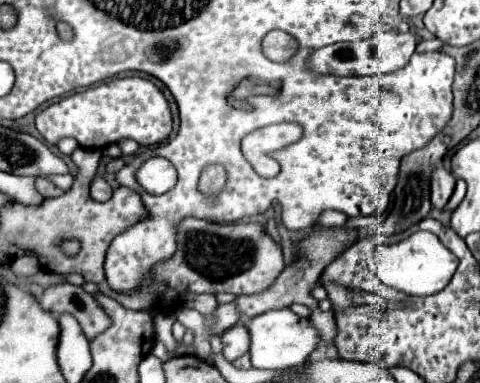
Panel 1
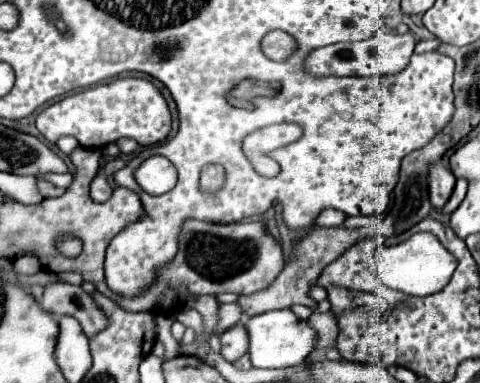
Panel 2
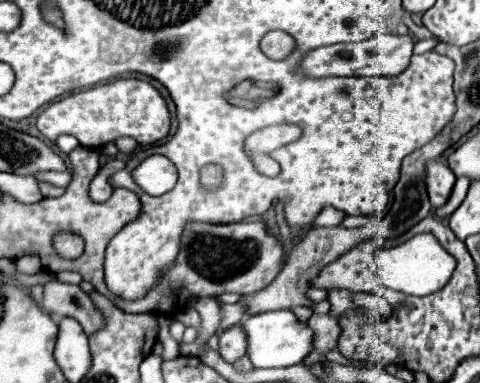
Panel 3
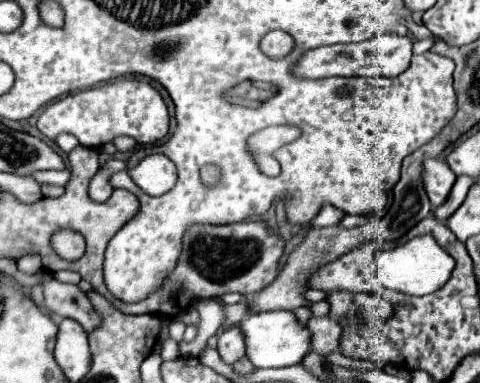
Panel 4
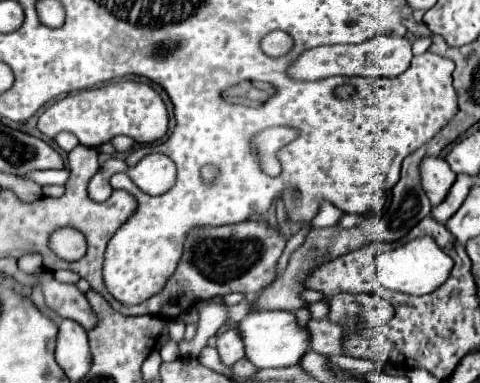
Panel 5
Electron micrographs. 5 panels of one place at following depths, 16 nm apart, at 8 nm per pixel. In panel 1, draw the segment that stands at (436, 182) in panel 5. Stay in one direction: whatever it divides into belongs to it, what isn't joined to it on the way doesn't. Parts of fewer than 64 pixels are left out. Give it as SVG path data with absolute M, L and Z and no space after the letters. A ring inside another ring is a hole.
M436 166L430 176L430 202L434 208L442 208L454 192L456 178L444 166Z

